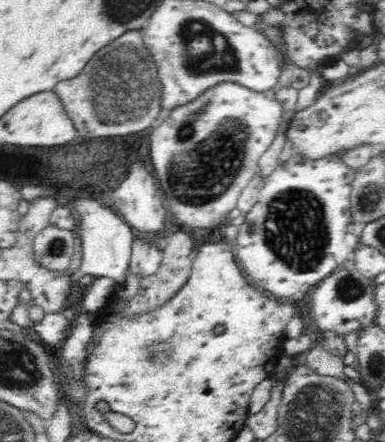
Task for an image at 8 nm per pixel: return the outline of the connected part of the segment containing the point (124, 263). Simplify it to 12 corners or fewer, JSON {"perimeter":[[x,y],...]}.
{"perimeter":[[74,201],[82,275],[122,283],[128,274],[132,227],[114,208]]}

